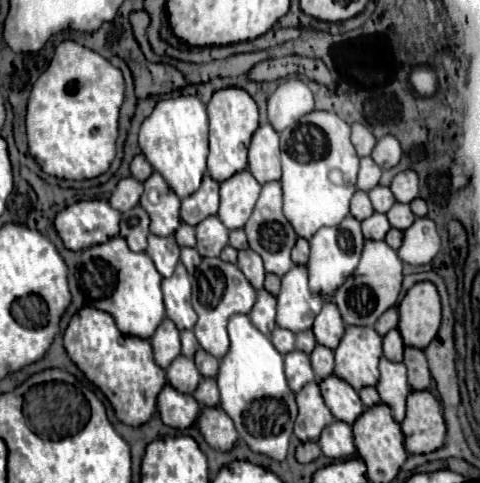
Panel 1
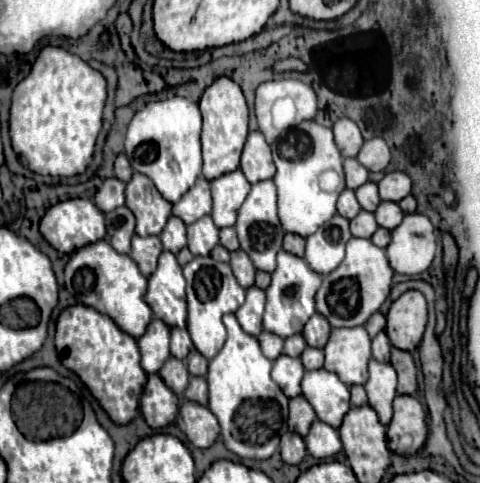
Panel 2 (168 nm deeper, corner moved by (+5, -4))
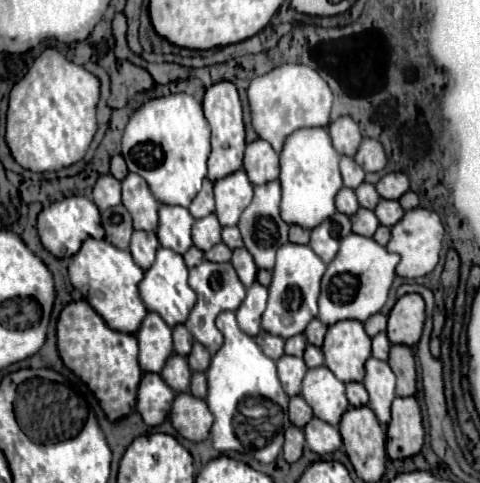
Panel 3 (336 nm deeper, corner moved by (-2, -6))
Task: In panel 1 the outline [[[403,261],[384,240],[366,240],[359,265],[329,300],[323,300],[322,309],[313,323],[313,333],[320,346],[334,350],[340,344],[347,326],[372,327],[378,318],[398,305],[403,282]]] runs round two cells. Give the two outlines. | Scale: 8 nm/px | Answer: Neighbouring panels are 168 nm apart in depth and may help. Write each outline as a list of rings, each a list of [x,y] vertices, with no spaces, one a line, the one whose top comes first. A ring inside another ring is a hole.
[[[366,240],[354,274],[337,289],[331,298],[337,304],[346,326],[372,327],[383,313],[398,305],[401,282],[404,279],[403,264],[397,252],[384,240]]]
[[[331,299],[323,300],[322,309],[320,309],[312,327],[318,345],[326,346],[335,351],[345,334],[346,328],[337,304]]]

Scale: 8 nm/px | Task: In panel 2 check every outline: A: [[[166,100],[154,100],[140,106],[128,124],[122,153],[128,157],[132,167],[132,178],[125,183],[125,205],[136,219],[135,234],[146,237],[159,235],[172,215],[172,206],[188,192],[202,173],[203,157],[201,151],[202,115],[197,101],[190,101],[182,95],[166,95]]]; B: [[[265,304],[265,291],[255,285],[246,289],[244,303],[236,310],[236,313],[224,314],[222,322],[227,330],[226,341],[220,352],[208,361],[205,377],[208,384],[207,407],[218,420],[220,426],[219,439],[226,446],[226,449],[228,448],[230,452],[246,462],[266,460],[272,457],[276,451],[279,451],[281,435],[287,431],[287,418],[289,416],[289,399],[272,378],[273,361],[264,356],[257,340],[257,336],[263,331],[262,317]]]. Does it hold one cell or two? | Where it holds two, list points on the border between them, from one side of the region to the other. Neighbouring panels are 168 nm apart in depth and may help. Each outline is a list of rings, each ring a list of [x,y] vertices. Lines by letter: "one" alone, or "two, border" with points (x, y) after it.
A: two, border (133, 172), (143, 173), (155, 189), (172, 204)
B: two, border (235, 313), (237, 323), (246, 332), (256, 337)

